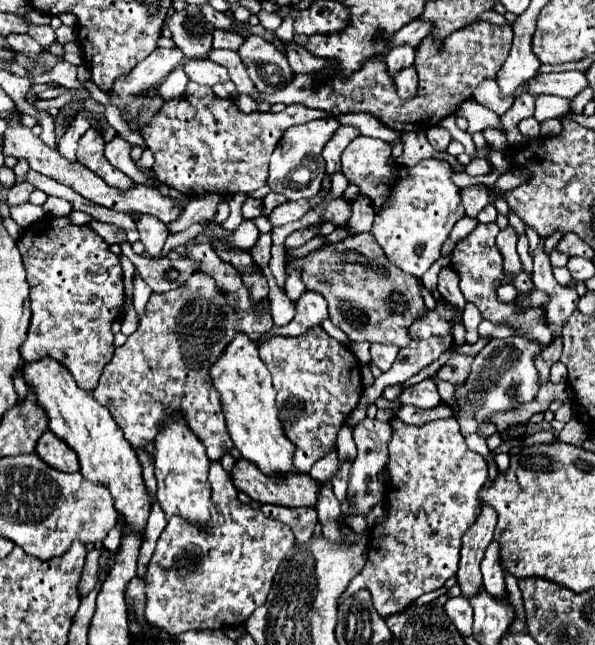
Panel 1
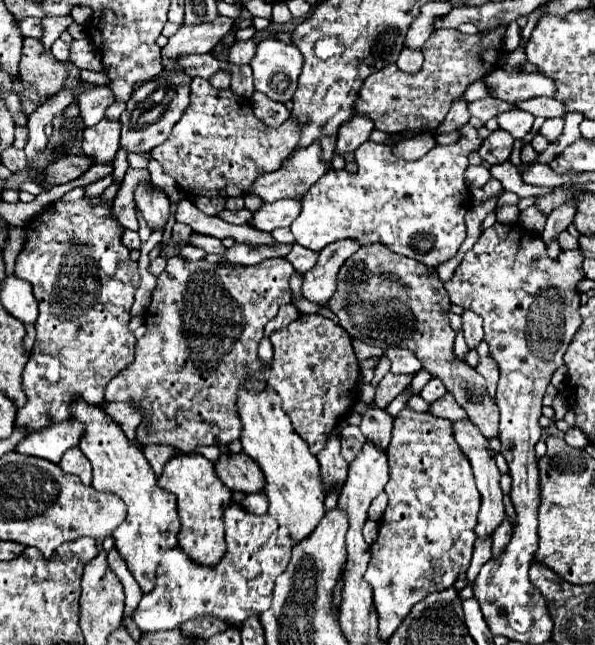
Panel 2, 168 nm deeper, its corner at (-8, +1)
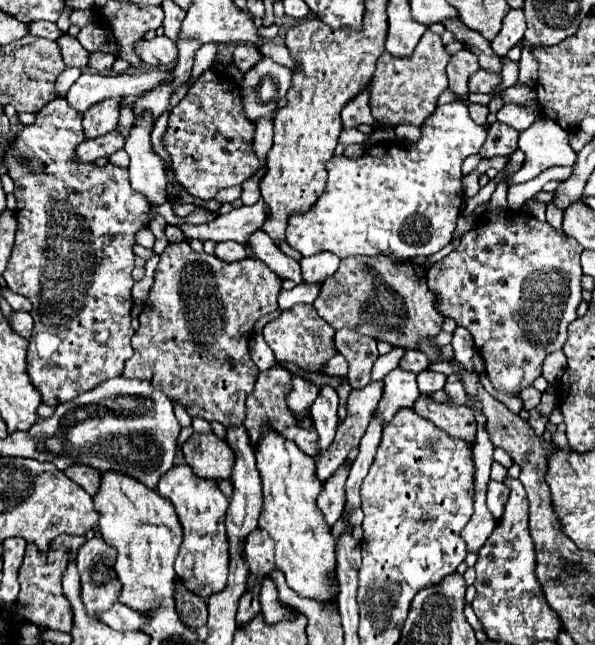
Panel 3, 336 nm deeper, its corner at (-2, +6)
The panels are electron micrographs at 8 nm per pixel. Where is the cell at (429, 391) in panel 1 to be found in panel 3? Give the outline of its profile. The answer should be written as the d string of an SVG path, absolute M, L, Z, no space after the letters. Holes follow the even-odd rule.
M422 371L418 375L418 389L424 395L430 395L434 391L440 391L446 383L446 375L442 373L434 373L434 371Z

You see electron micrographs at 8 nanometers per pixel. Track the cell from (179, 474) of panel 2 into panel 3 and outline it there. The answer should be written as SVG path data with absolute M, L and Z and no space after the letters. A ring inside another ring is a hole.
M174 465L166 475L162 475L156 491L172 501L176 515L184 527L184 541L176 557L178 577L186 583L188 591L196 591L198 587L204 585L212 587L214 591L222 591L226 587L228 561L230 561L226 527L224 527L228 499L222 495L222 491L218 491L216 481L196 477L190 465Z

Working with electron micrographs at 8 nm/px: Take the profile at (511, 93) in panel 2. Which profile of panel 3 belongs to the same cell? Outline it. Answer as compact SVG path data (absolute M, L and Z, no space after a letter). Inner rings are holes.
M480 69L474 75L470 75L468 85L470 85L470 93L492 93L502 81L502 75L496 71L486 71Z

